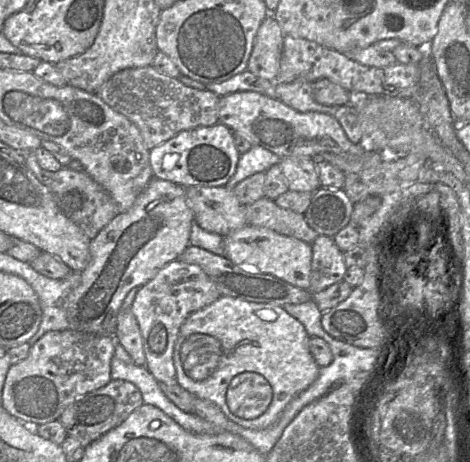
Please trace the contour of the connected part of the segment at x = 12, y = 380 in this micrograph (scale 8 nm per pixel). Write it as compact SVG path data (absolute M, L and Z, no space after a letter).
M74 329L50 331L41 336L28 356L10 366L2 390L3 408L22 423L44 424L56 421L77 398L107 385L111 380L111 361L116 348L115 336L89 334Z

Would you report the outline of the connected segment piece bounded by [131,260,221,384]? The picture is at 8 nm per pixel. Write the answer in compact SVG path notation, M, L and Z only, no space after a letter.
M180 260L165 265L153 279L140 287L131 310L143 338L145 367L158 382L177 383L173 353L180 328L193 312L210 305L220 296L213 281L200 266Z

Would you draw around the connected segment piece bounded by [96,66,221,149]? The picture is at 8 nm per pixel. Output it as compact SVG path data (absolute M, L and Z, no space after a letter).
M152 66L117 72L98 89L96 95L138 127L149 149L182 131L219 123L220 96L209 90L188 87L176 78L159 73Z

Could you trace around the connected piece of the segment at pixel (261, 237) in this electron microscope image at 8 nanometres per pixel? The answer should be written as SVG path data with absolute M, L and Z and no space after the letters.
M246 225L224 236L224 255L233 263L252 273L265 273L280 278L293 286L310 286L312 245L300 239L255 225Z

